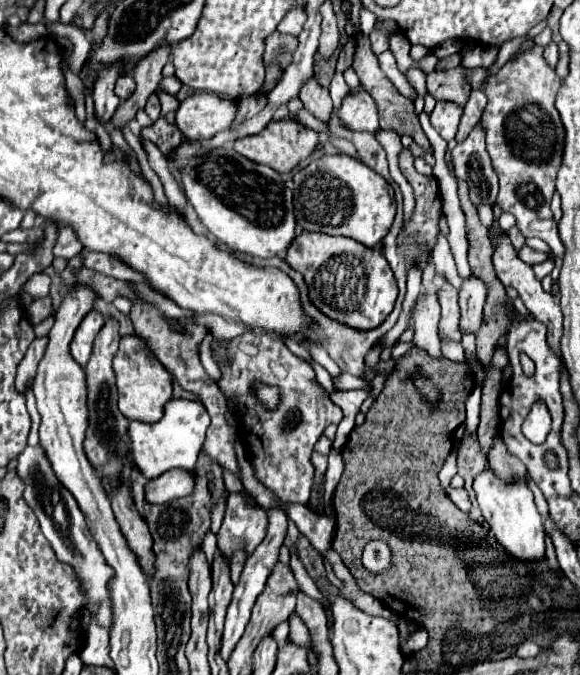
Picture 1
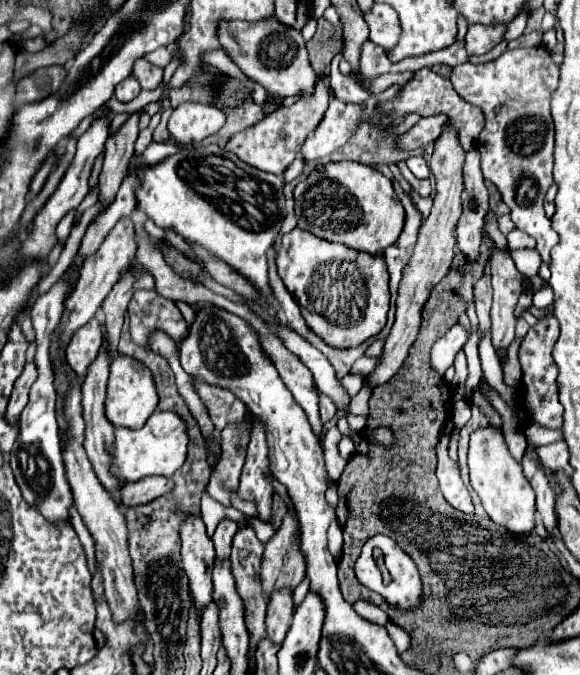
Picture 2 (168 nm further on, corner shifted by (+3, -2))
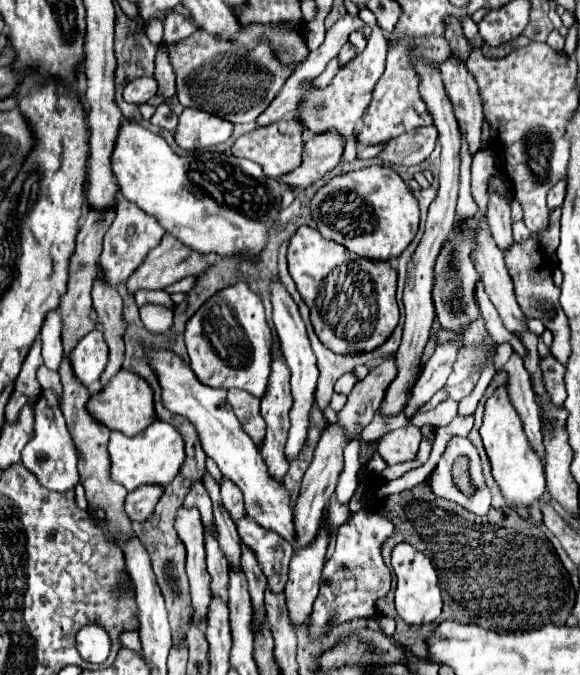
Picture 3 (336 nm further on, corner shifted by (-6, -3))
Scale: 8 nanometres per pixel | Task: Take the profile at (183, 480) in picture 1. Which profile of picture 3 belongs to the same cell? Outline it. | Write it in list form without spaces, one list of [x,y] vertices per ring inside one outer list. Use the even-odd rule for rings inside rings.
[[[140,486],[132,490],[126,496],[126,514],[130,516],[130,520],[144,522],[152,514],[162,494],[164,494],[164,486]]]

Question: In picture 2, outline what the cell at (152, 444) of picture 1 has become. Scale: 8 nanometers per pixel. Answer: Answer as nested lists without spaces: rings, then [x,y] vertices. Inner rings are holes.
[[[155,411],[141,429],[115,429],[115,451],[113,451],[113,475],[123,481],[139,481],[149,475],[171,477],[187,457],[187,433],[185,423],[171,411]]]

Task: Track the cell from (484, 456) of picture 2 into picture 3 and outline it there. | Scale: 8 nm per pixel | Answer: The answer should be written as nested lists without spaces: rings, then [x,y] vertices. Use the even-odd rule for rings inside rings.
[[[498,388],[494,396],[486,400],[486,410],[484,410],[484,424],[480,428],[480,436],[492,466],[492,478],[498,484],[502,498],[506,500],[508,506],[516,508],[518,512],[526,514],[526,510],[542,498],[546,490],[546,480],[544,480],[544,466],[536,454],[532,454],[532,448],[528,446],[526,434],[522,430],[522,422],[512,408],[506,388]]]

